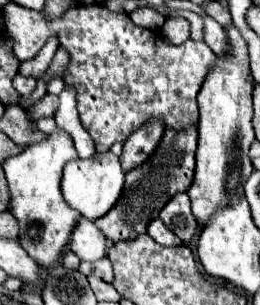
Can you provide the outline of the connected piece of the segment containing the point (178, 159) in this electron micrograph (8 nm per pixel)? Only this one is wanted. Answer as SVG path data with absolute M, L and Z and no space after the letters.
M191 124L187 128L167 128L159 146L149 156L147 162L137 166L135 170L127 172L125 188L119 202L99 220L95 220L97 228L105 234L105 238L117 240L131 240L137 238L147 230L147 224L155 220L161 208L179 192L185 192L195 174L195 150L197 150L197 126Z

